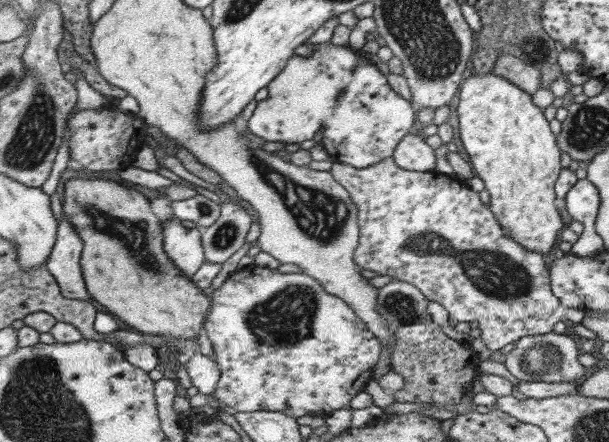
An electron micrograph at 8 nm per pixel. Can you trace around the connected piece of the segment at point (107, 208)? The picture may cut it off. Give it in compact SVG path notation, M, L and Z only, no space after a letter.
M76 177L65 184L62 204L64 215L71 220L85 244L81 264L88 292L105 312L116 315L141 333L182 340L199 338L213 306L211 295L206 296L203 289L191 277L179 272L175 261L167 256L163 248L163 225L151 210L149 199L109 179Z

